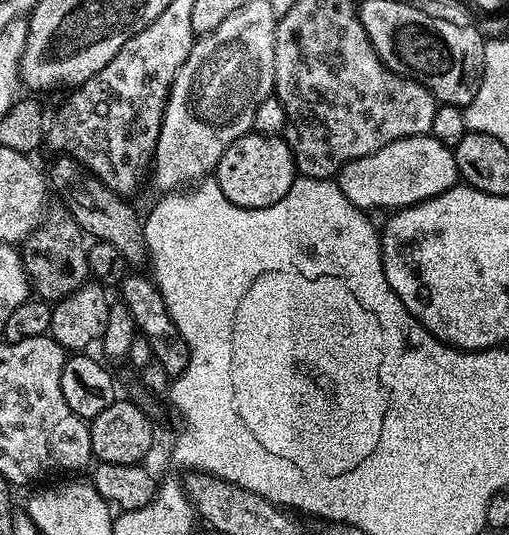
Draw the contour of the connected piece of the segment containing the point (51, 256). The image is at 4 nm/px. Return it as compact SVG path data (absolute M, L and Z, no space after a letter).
M68 214L50 215L19 248L32 295L46 302L56 302L75 294L90 279L87 266L87 236Z

